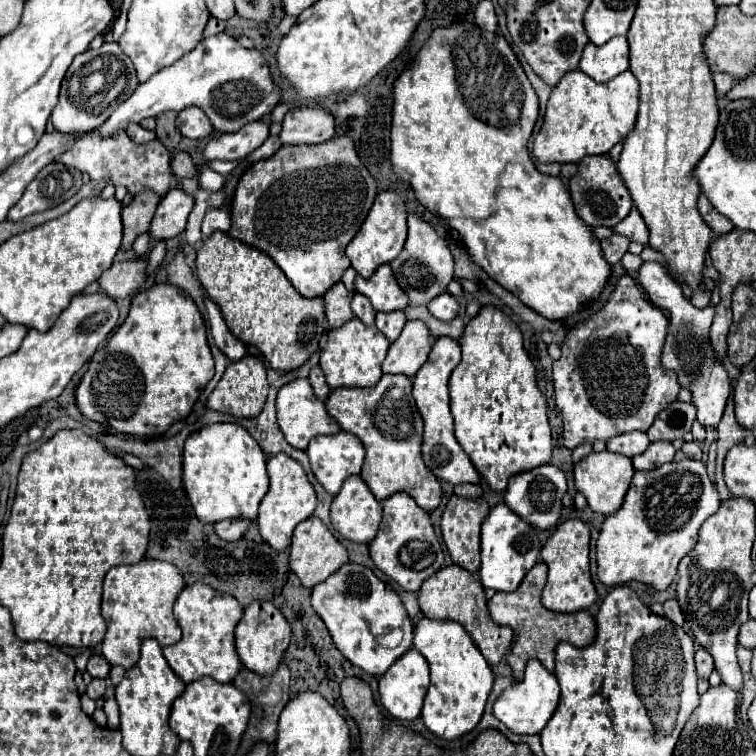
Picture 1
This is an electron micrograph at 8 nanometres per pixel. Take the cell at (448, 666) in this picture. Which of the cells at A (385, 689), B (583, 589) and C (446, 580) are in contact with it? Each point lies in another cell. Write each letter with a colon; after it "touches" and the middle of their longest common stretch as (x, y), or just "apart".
A: touches (428, 675)
B: apart
C: touches (467, 632)

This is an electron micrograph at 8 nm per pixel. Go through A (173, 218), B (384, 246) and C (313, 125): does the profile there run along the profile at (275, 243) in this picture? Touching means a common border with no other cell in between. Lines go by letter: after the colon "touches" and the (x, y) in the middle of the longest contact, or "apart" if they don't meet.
A: apart
B: touches (358, 230)
C: touches (308, 144)

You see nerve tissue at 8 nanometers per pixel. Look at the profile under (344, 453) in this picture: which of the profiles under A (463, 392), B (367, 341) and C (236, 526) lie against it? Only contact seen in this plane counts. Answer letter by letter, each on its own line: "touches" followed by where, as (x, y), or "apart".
A: apart
B: apart
C: apart

